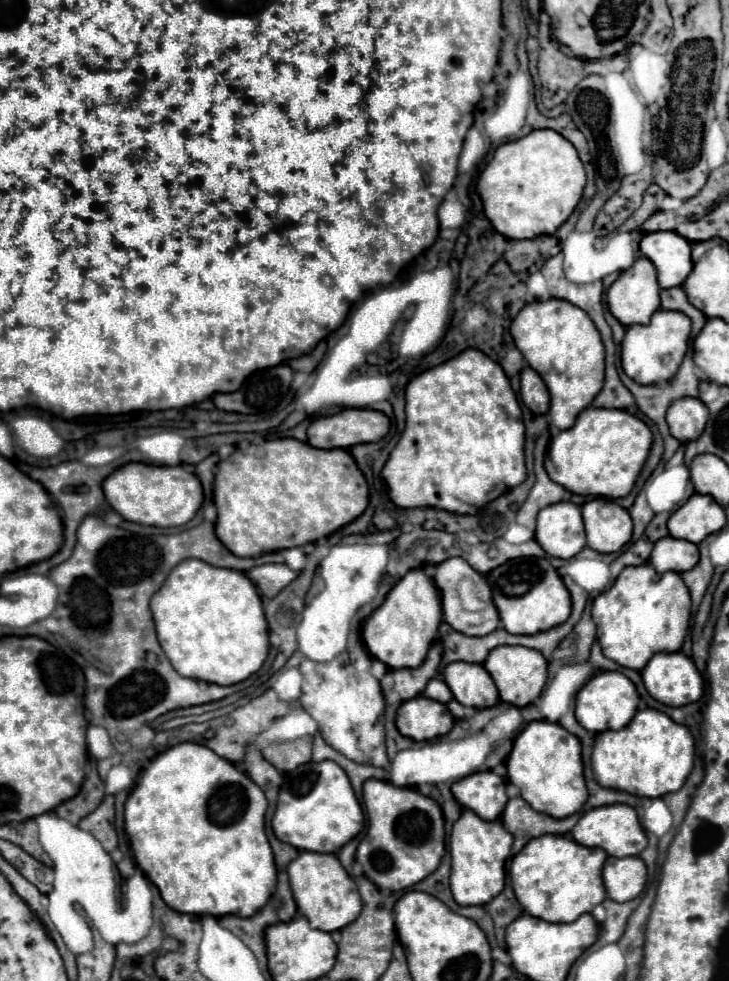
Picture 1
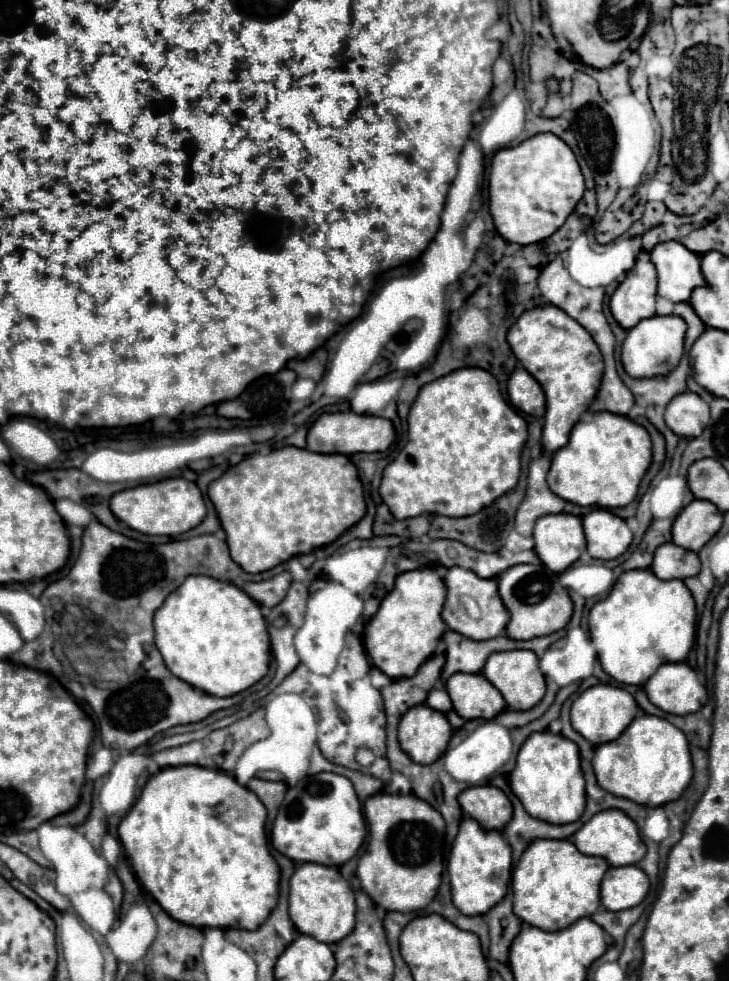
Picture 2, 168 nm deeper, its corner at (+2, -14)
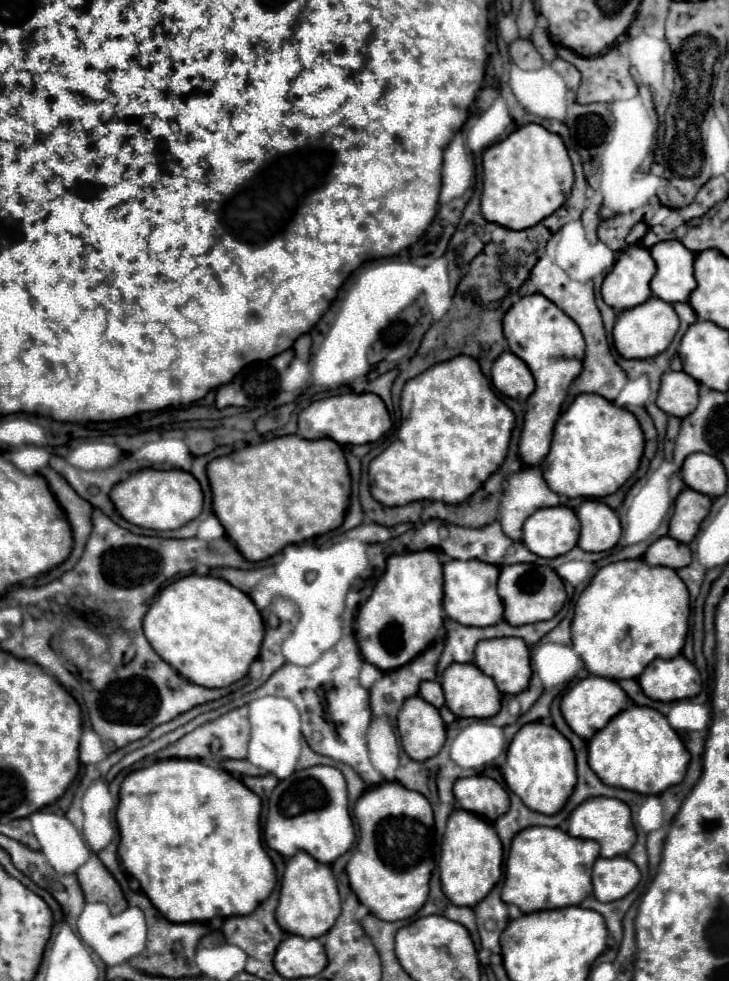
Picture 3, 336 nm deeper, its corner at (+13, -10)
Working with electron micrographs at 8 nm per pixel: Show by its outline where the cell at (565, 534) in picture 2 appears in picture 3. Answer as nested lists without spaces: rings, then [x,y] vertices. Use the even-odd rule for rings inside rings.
[[[570,507],[538,509],[524,523],[524,545],[538,557],[550,559],[568,553],[580,535],[580,521]]]

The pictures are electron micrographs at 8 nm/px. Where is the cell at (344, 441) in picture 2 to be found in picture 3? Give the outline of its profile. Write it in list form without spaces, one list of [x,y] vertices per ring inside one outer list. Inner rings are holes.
[[[342,393],[310,403],[298,417],[298,435],[304,439],[334,439],[340,445],[364,445],[378,441],[392,427],[390,413],[376,393]]]

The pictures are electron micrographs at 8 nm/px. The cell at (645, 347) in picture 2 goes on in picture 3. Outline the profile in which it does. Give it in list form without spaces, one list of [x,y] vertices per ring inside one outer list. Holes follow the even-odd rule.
[[[650,297],[648,301],[626,309],[618,315],[612,337],[614,337],[614,347],[616,351],[626,357],[626,359],[646,359],[646,357],[656,357],[658,353],[666,351],[670,341],[674,339],[678,331],[678,315],[670,303],[664,303],[662,299]]]

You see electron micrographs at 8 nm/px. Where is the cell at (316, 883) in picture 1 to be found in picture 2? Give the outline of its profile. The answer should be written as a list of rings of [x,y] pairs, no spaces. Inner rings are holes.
[[[301,863],[293,873],[289,885],[289,915],[303,935],[323,943],[337,943],[355,927],[355,897],[337,867]]]

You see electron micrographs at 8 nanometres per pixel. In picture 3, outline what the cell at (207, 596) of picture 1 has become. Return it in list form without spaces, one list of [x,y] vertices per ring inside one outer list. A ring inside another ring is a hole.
[[[188,575],[172,585],[168,585],[150,605],[146,617],[144,617],[144,633],[150,641],[152,649],[170,663],[184,679],[202,685],[202,687],[228,687],[230,683],[242,679],[250,663],[258,657],[262,637],[264,637],[264,621],[260,611],[256,609],[250,595],[244,595],[244,591],[232,587],[230,583],[224,583],[220,577],[210,575]]]

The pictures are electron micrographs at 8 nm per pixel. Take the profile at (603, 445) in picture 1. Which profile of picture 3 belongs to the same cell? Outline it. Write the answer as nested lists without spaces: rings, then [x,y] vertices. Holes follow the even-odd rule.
[[[580,393],[558,417],[550,453],[542,461],[548,487],[566,497],[606,497],[616,493],[638,469],[644,453],[644,433],[638,419],[596,393]]]

